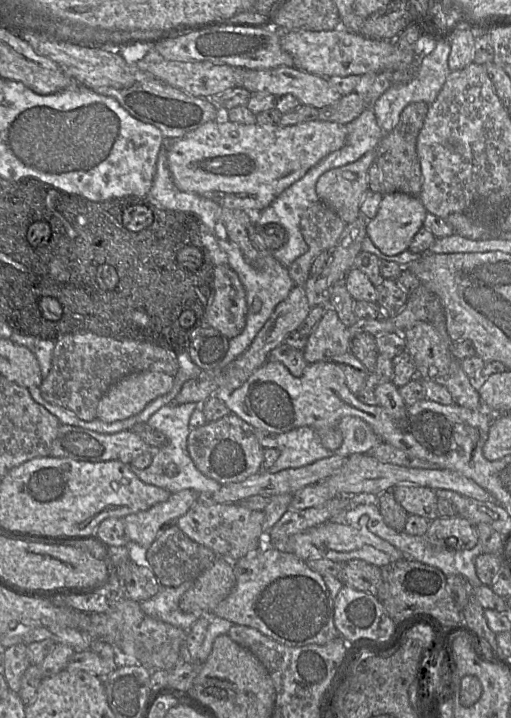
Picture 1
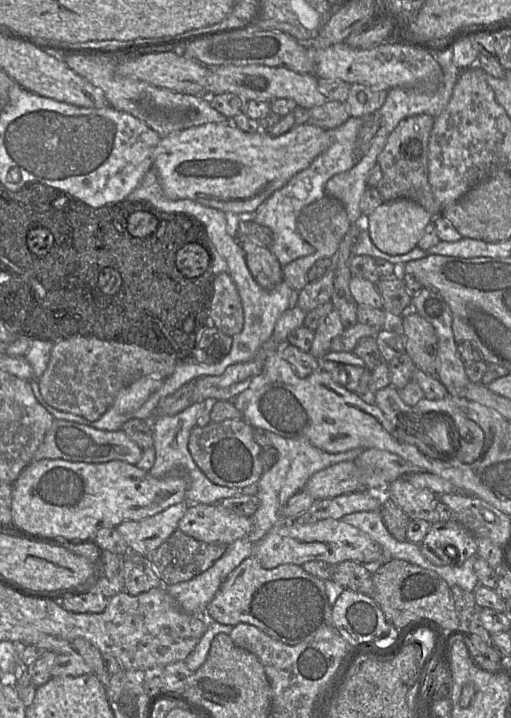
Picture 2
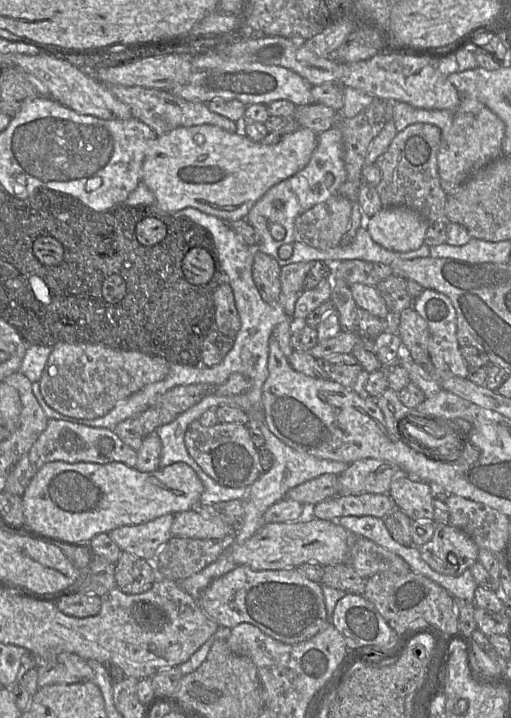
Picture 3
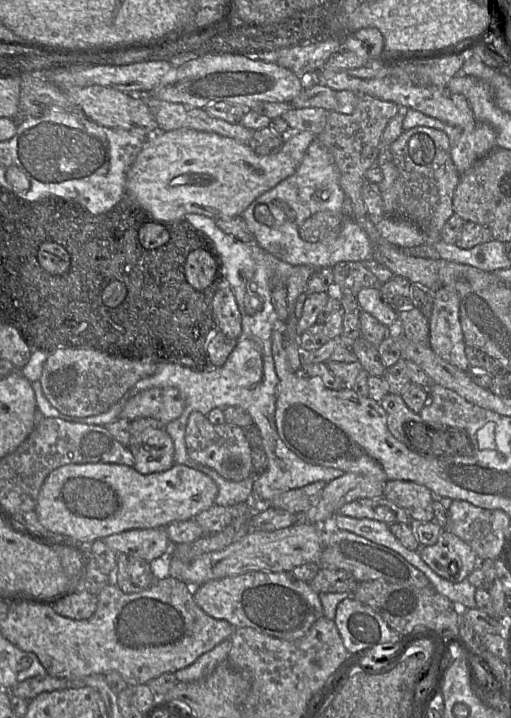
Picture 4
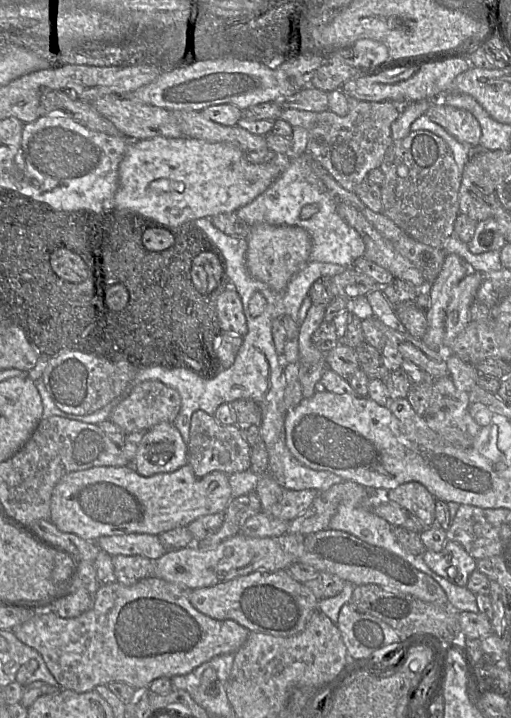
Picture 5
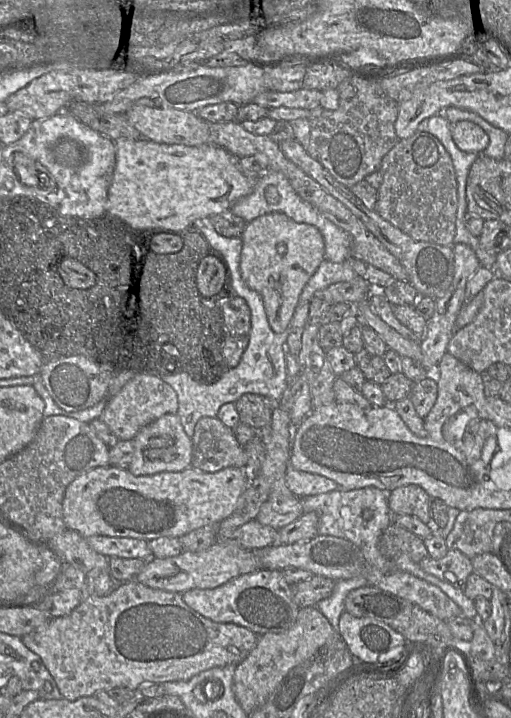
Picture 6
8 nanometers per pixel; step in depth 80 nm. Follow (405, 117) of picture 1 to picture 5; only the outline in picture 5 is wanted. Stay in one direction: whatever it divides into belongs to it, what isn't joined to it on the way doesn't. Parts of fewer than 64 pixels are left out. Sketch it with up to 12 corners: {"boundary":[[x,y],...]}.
{"boundary":[[427,130],[393,141],[382,214],[443,249],[461,173]]}

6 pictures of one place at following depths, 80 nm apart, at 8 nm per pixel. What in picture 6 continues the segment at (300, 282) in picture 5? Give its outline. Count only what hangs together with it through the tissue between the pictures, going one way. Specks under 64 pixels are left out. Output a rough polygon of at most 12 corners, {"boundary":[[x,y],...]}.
{"boundary":[[323,260],[305,285],[298,305],[310,302],[314,293],[358,275],[348,260]]}

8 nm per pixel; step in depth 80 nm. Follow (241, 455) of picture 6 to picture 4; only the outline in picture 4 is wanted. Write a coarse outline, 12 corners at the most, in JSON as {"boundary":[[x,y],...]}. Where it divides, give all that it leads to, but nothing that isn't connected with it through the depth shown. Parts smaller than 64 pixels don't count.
{"boundary":[[191,413],[189,457],[239,482],[254,476],[244,429]]}

